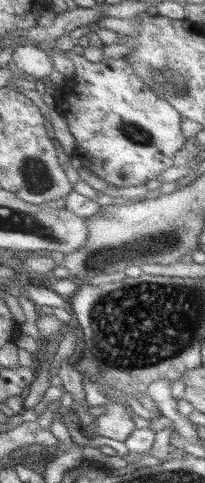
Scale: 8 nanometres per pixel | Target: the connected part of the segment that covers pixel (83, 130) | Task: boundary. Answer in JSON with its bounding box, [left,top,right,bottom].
[51,52,186,188]

